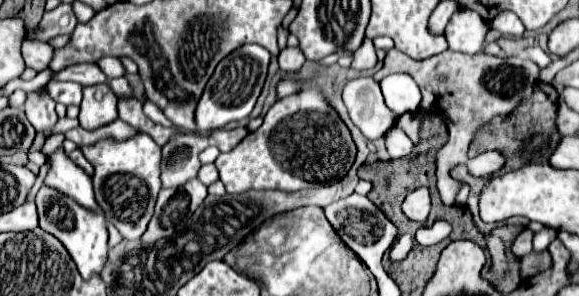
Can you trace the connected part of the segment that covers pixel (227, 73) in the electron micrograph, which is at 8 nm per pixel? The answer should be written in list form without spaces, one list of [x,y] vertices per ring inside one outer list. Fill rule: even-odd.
[[[244,44],[238,50],[234,50],[230,56],[226,56],[214,70],[212,78],[208,80],[204,94],[196,108],[196,124],[200,132],[206,130],[218,130],[224,128],[230,122],[238,122],[248,118],[252,112],[256,98],[260,96],[260,90],[266,80],[270,62],[270,52],[264,46],[258,44]]]

